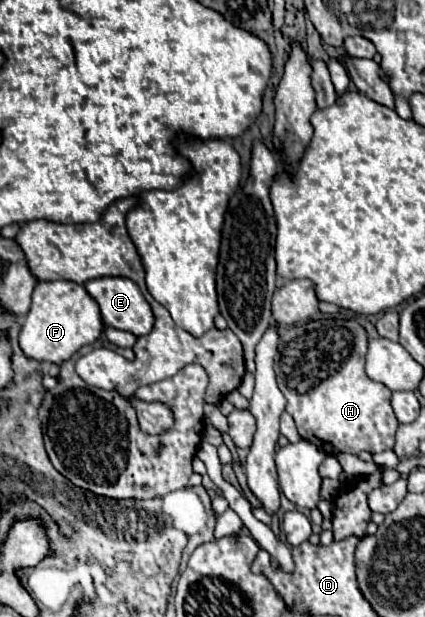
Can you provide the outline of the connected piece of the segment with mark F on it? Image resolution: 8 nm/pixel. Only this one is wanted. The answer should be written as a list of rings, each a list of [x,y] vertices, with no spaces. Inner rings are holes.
[[[56,280],[56,282],[38,282],[32,294],[30,312],[24,318],[18,344],[26,358],[38,362],[62,364],[72,354],[76,354],[82,346],[92,344],[102,334],[102,318],[96,302],[86,294],[84,286]]]

